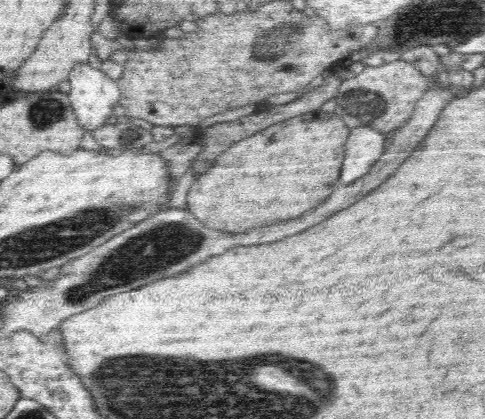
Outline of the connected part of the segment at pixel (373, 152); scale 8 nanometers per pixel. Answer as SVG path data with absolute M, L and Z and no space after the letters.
M368 125L352 128L345 143L346 157L342 163L340 181L352 183L366 175L384 153L384 143L385 134Z

